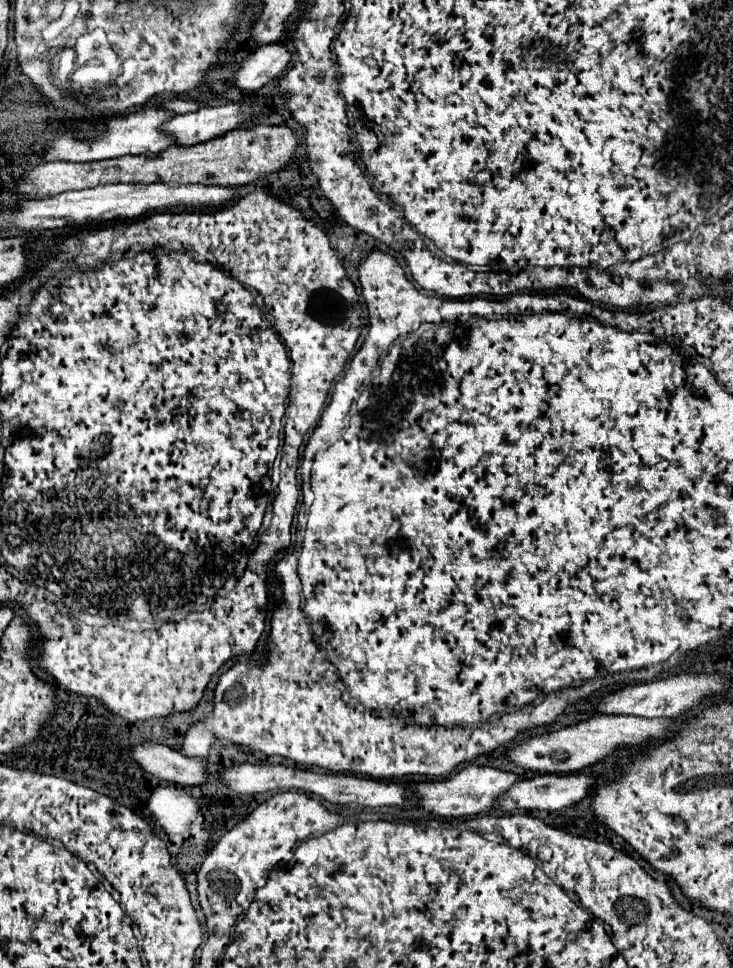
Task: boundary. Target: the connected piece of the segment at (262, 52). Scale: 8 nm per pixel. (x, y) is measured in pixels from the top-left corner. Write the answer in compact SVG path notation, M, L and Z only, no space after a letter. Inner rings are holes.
M282 44L258 46L234 72L232 82L240 90L258 90L278 78L288 66L288 50Z

